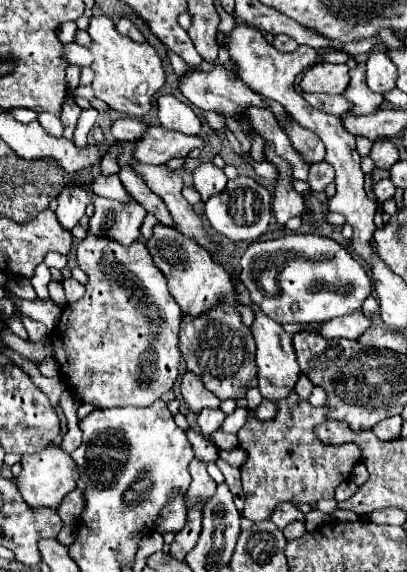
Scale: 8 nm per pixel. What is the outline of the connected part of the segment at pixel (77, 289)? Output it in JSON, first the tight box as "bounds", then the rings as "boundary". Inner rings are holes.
{"bounds":[62,278,84,302],"boundary":[[[74,278],[64,280],[62,286],[64,286],[64,290],[66,290],[66,300],[68,300],[68,302],[76,302],[76,300],[82,298],[82,294],[84,294],[84,286],[82,286],[80,282],[76,282]]]}

